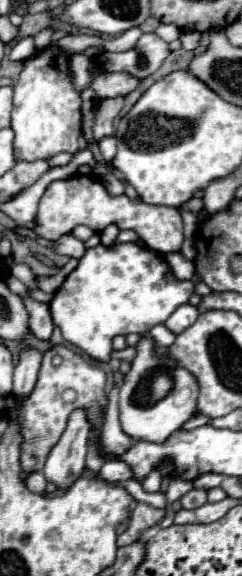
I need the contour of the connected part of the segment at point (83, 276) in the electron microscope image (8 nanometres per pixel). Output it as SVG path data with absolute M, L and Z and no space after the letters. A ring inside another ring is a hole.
M117 243L115 247L109 249L103 245L97 245L95 249L87 249L83 259L79 259L79 265L65 277L63 285L55 291L55 297L49 307L51 307L53 323L59 329L63 329L63 337L69 343L73 343L85 355L107 363L111 357L111 339L115 335L149 333L155 325L165 323L167 317L179 305L185 305L191 293L193 293L193 283L177 281L175 275L169 273L169 265L159 253L135 243Z

